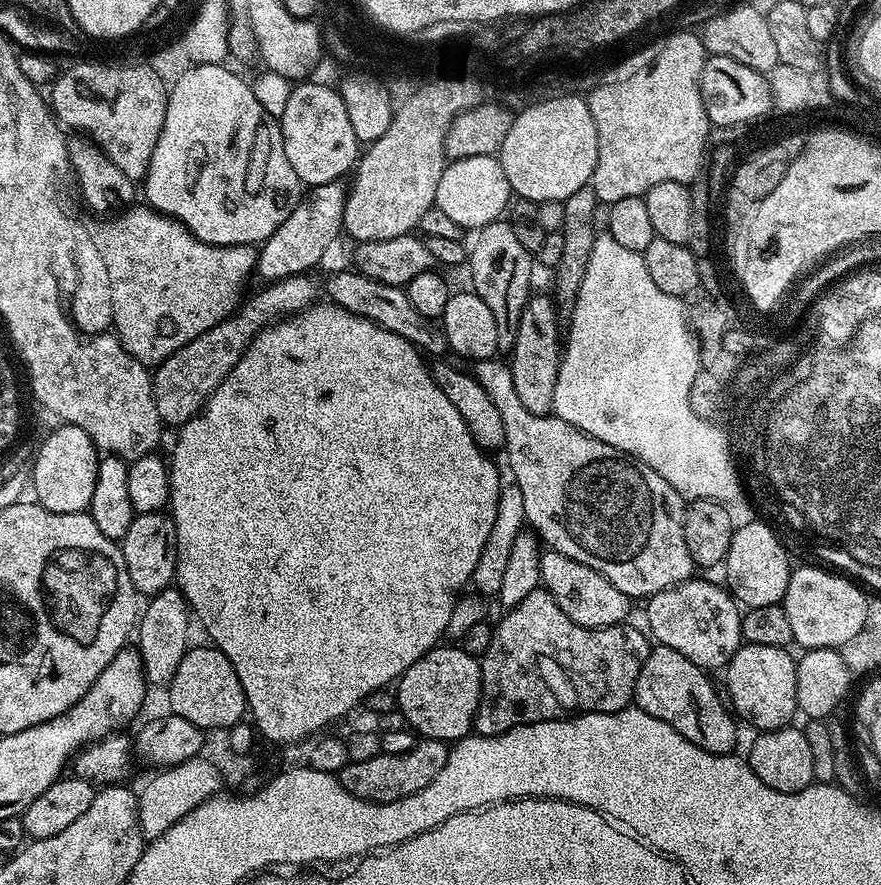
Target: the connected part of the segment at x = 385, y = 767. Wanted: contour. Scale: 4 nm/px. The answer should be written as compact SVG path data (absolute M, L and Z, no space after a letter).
M417 739L415 746L402 754L386 754L380 751L374 758L366 758L366 762L349 759L346 766L338 774L340 785L354 798L369 800L375 804L394 802L402 798L410 798L410 794L418 794L418 790L426 790L442 766L448 761L449 745L442 740Z

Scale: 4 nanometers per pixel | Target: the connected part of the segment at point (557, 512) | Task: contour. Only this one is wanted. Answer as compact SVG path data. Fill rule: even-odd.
M500 358L475 361L471 365L470 371L478 382L478 386L482 386L482 390L486 390L486 394L490 394L494 406L498 406L498 414L502 414L502 426L504 427L503 451L505 453L508 452L508 464L512 467L513 478L511 479L524 495L522 503L525 507L525 521L529 525L532 523L537 528L532 527L538 533L539 539L545 545L548 543L547 547L551 551L566 554L594 570L598 570L598 574L602 574L610 582L614 582L614 586L618 586L618 590L622 590L622 594L626 594L629 598L637 598L636 596L647 598L667 588L673 588L674 585L680 584L683 580L693 579L694 572L692 570L694 570L694 563L692 561L692 554L686 544L686 534L684 533L686 501L683 496L676 493L674 486L670 486L670 482L666 482L662 478L662 474L658 474L649 464L644 464L636 456L628 456L614 446L606 446L606 442L602 442L598 438L579 432L577 428L570 426L565 420L558 418L554 414L535 416L530 410L526 410L526 407L522 406L521 399L518 398L517 391L514 388L511 367L505 361L503 364Z

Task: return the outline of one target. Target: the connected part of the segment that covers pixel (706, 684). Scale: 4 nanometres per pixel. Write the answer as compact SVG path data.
M653 647L638 674L634 704L646 714L666 722L666 726L674 726L674 730L678 730L682 738L694 742L694 746L723 756L735 749L732 747L736 744L737 721L722 696L720 701L708 676L711 675L705 669L690 662L690 658L678 654L678 650Z

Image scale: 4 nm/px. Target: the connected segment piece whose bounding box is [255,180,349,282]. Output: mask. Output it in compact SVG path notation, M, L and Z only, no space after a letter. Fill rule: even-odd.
M340 180L315 185L309 191L312 193L308 197L305 195L293 207L286 222L279 224L267 240L259 245L255 275L261 276L261 281L303 276L313 271L312 267L327 254L328 247L342 236L344 207L349 194L349 189L342 185Z

